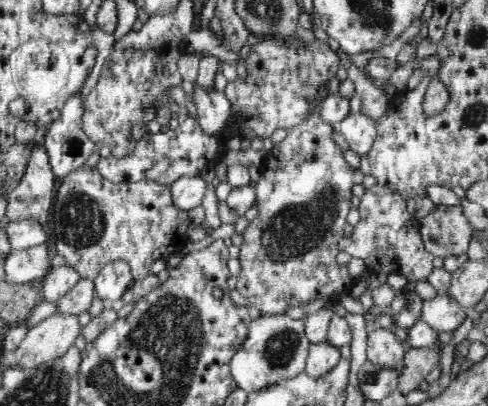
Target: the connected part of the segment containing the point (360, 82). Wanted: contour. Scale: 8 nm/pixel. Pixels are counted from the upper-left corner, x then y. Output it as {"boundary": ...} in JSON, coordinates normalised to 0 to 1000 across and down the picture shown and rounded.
{"boundary":[[[727,158],[713,160],[711,187],[727,204],[727,227],[740,241],[738,278],[762,293],[781,291],[791,278],[793,232],[777,222]]]}

